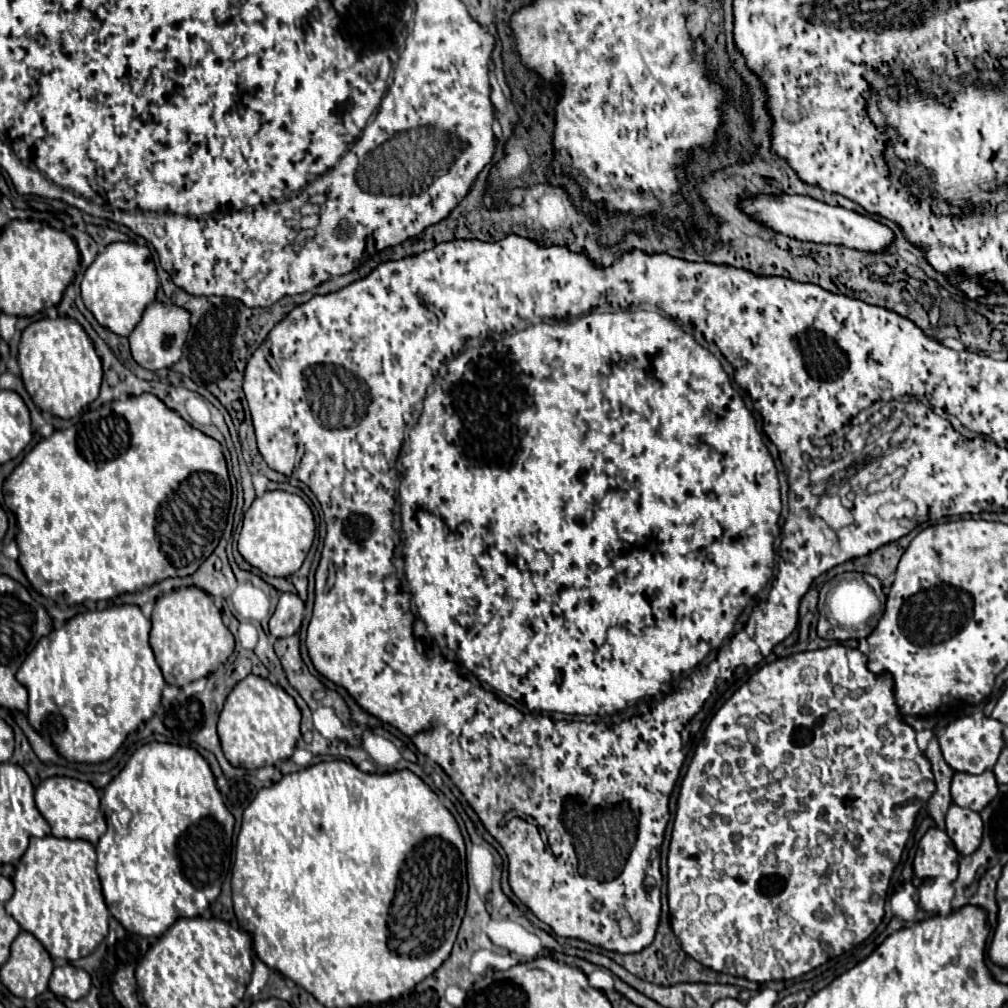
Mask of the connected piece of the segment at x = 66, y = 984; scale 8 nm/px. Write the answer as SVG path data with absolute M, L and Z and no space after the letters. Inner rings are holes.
M69 964L55 968L49 980L49 990L57 998L69 998L69 1000L83 998L89 992L89 986L91 986L89 974Z

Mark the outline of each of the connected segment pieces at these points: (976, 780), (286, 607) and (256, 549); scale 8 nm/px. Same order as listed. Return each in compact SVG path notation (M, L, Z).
M991 770L983 774L955 772L951 782L951 798L957 806L981 812L997 794L997 780Z
M281 594L279 604L269 620L269 632L275 638L287 638L295 634L303 620L303 602L297 594Z
M275 490L255 498L251 508L245 512L243 530L239 534L239 554L245 562L259 568L267 576L287 578L301 568L313 540L315 520L309 506L297 494Z

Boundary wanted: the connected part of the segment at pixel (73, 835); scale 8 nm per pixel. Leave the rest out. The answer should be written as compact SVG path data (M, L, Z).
M47 778L35 790L35 804L43 818L49 822L51 832L55 838L69 838L69 840L87 840L97 844L97 840L105 834L107 824L103 812L99 808L99 794L89 782L79 782L73 778Z

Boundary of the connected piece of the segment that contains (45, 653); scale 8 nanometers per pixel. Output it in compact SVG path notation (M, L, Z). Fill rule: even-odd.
M111 606L75 616L63 628L41 638L27 656L17 672L19 684L23 684L29 694L27 718L43 738L51 740L59 756L69 762L105 762L141 722L147 722L155 714L165 680L149 646L149 630L151 620L143 616L139 606Z

